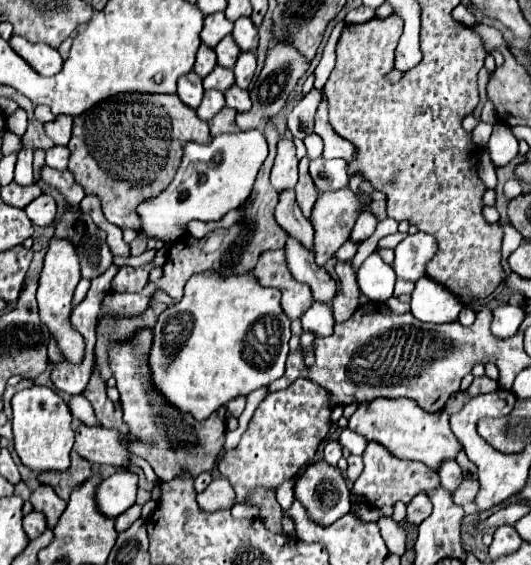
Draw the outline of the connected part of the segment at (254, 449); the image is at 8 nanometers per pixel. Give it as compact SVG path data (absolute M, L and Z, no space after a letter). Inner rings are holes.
M297 378L289 388L271 392L257 406L239 446L225 452L219 462L219 472L235 486L237 502L247 504L249 494L257 488L275 488L303 470L333 426L331 412L331 394L307 378Z

